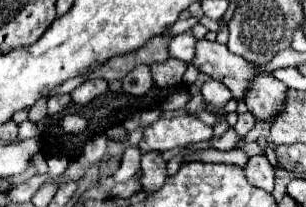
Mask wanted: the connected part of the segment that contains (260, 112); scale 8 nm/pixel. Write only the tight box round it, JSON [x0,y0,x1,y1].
[245,75,289,121]

